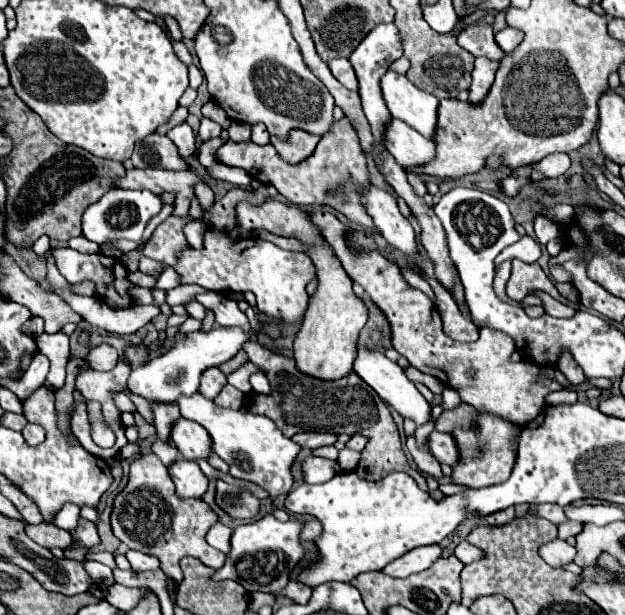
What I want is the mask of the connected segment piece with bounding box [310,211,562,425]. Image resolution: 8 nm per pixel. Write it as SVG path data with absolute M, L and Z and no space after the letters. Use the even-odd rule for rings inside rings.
M312 211L310 213L314 225L322 231L324 239L330 243L338 259L342 261L346 273L352 277L354 283L362 285L364 291L372 297L372 301L384 311L392 327L392 345L394 349L404 355L412 367L422 373L438 377L444 385L454 387L460 391L462 401L474 405L482 413L490 413L494 417L504 417L516 425L526 425L528 421L536 419L538 413L544 409L544 397L552 391L558 391L562 385L550 379L538 381L540 367L528 361L510 361L514 353L514 341L498 331L480 329L480 339L474 343L458 343L452 341L442 331L442 321L436 311L436 305L418 289L412 289L400 271L400 267L388 261L378 251L372 253L352 253L348 249L348 233L352 231L348 225L340 223L332 213L326 211ZM468 369L476 369L474 377L468 377Z

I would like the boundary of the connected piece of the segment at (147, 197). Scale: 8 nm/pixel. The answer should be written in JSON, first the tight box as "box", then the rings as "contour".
{"box":[82,187,162,245],"contour":[[[114,187],[100,201],[96,201],[92,207],[88,207],[84,211],[82,231],[84,231],[86,239],[90,239],[98,245],[112,241],[112,239],[120,239],[120,237],[130,239],[130,241],[140,241],[148,221],[152,217],[156,217],[160,213],[160,209],[162,209],[160,197],[150,191],[138,191],[138,189],[132,191],[132,189]]]}

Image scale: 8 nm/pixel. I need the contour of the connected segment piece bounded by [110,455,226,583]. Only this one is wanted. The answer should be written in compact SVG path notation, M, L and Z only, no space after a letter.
M142 455L130 463L130 475L126 489L116 497L112 511L112 531L126 543L130 549L148 553L160 559L160 569L174 579L182 581L180 559L192 555L204 565L220 569L224 565L224 553L206 543L206 533L212 525L218 523L218 515L202 499L182 501L174 493L174 483L168 475L168 469L156 455Z

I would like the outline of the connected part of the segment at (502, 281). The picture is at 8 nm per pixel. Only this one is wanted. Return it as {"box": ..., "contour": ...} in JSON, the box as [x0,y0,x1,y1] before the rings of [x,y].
{"box":[493,260,514,303],"contour":[[[511,260],[504,261],[496,270],[496,274],[494,277],[493,287],[497,296],[507,303],[514,303],[512,302],[509,297],[506,295],[506,284],[509,280],[511,275]]]}

